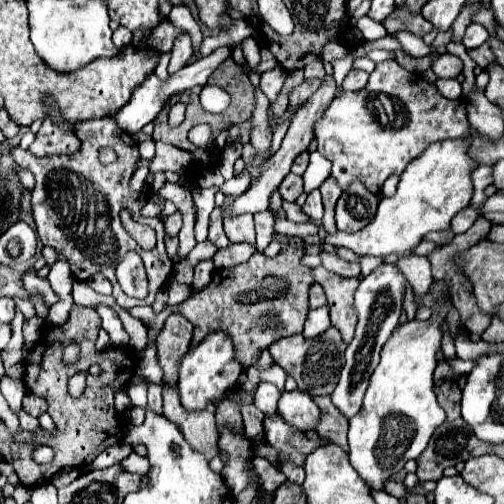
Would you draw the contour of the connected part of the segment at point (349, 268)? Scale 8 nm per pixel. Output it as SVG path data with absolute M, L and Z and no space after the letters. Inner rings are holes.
M322 251L322 265L328 271L334 271L342 277L358 277L360 275L360 265L358 263L346 261L346 259L342 259L338 255L332 255L332 253L326 253L326 251Z

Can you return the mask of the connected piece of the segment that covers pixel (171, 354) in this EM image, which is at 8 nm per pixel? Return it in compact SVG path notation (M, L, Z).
M180 313L170 315L166 319L164 331L158 335L158 341L156 341L158 359L160 359L160 365L164 369L164 381L162 383L176 385L178 361L188 351L190 339L192 339L192 323L186 317L182 317Z

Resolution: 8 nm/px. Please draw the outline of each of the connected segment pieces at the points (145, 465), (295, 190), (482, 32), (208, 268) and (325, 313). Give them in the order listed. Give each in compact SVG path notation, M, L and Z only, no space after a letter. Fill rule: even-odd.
M130 453L126 459L120 461L122 469L128 473L138 473L138 475L146 475L150 471L150 463L146 457L138 455L138 453Z
M290 173L288 177L284 177L284 181L278 187L278 191L280 191L280 195L282 195L284 201L290 201L290 203L296 201L302 195L302 177Z
M470 23L462 40L463 45L467 49L476 49L480 47L484 41L488 41L488 31L486 31L486 27L479 23Z
M204 259L200 261L196 267L194 267L194 281L192 281L192 287L196 291L202 291L208 283L210 283L210 275L214 271L214 263L212 259Z
M328 305L316 307L316 309L308 311L308 319L306 319L302 335L304 337L316 337L316 335L324 333L328 327L330 327L330 309L328 309Z

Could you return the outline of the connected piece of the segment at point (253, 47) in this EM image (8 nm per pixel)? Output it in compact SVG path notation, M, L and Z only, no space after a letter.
M248 37L248 39L244 39L242 49L244 49L244 57L246 57L248 67L256 69L258 63L260 63L260 47L258 47L258 43L252 37Z

